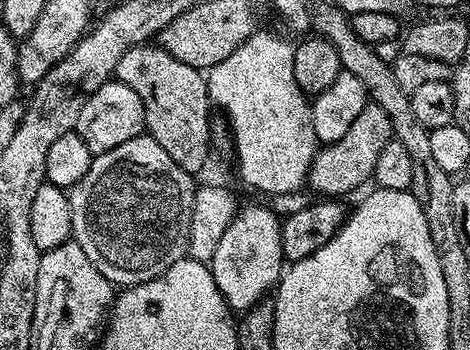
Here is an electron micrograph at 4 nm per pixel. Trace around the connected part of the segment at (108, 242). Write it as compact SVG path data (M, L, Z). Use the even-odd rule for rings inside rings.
M146 132L139 134L133 140L125 140L125 144L117 144L117 148L109 148L109 152L96 154L92 157L89 172L85 172L82 180L76 186L70 187L69 190L73 241L81 244L85 256L89 256L89 260L93 260L93 268L97 268L97 272L101 272L101 276L105 276L105 280L109 280L112 287L126 288L145 284L149 280L161 276L161 272L165 272L173 264L177 264L177 260L181 260L187 254L189 220L193 212L193 200L197 189L197 182L195 181L196 179L192 175L185 173L181 168L177 168L177 164L173 164L173 160L169 157L169 152L165 152L165 148L161 148L161 144L157 144L157 140L153 140L150 134Z

